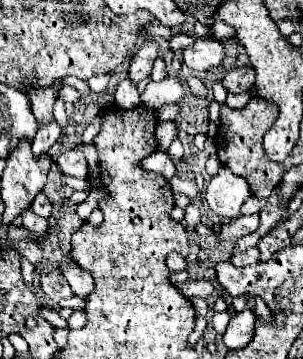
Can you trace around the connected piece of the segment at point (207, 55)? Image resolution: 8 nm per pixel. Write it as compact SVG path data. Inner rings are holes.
M198 37L192 47L184 49L184 63L190 69L208 71L208 69L220 65L224 55L226 55L226 51L224 51L222 41L210 39L210 37Z

